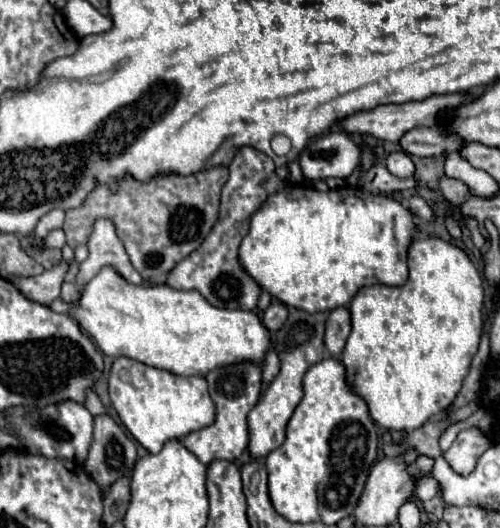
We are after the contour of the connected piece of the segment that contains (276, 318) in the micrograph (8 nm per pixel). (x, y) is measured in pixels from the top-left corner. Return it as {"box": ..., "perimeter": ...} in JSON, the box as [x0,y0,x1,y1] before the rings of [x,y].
{"box":[263,301,289,333],"perimeter":[[[273,301],[269,305],[269,309],[265,311],[265,315],[263,315],[263,323],[275,333],[275,331],[279,331],[283,327],[283,323],[287,321],[287,315],[289,315],[287,307],[283,303],[279,303],[279,301]]]}

